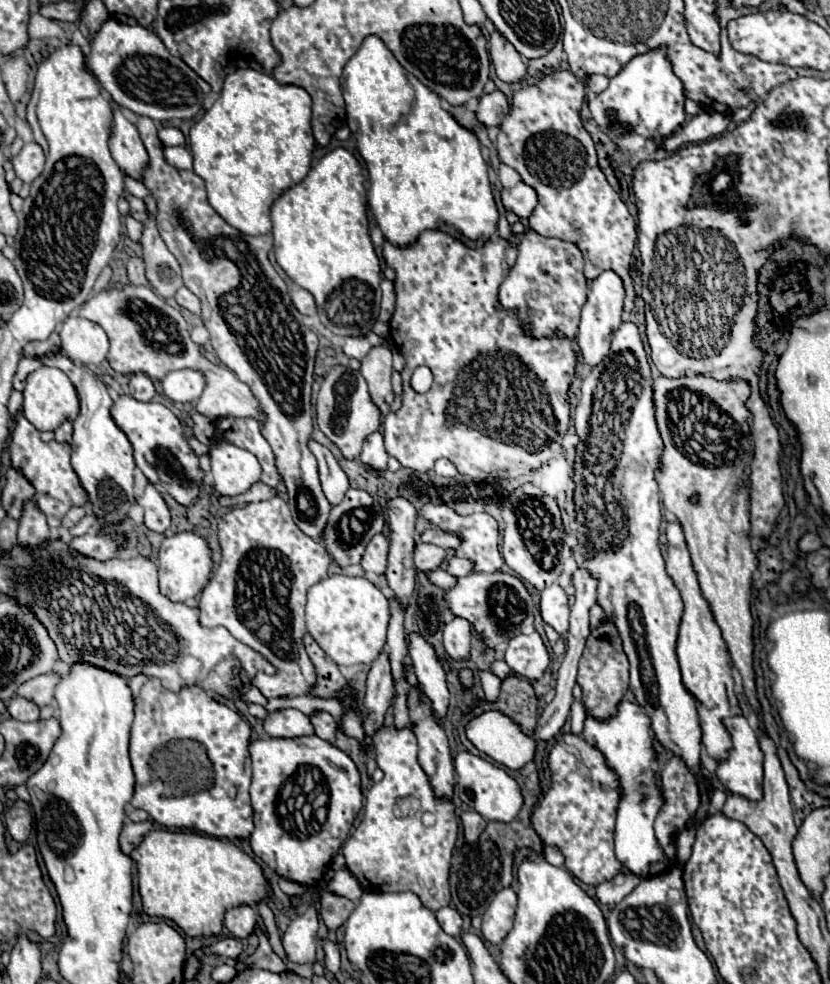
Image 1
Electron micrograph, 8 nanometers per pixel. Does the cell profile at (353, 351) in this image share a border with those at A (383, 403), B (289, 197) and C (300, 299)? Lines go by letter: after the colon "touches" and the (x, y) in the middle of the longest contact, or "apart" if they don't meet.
A: touches (373, 347)
B: touches (357, 335)
C: apart

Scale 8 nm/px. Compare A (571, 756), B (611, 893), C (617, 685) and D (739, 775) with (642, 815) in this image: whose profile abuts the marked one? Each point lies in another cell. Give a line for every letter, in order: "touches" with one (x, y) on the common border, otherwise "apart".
A: touches (620, 798)
B: touches (632, 872)
C: touches (609, 715)
D: apart

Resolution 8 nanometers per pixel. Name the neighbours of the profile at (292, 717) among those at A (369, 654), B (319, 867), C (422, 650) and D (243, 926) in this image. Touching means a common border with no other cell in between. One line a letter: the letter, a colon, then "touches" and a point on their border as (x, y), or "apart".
A: apart
B: touches (288, 737)
C: apart
D: apart

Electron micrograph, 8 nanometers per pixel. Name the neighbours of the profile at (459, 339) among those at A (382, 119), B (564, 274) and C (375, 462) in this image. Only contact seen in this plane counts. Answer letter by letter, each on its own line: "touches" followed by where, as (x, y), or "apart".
A: touches (411, 243)
B: touches (515, 313)
C: touches (384, 445)

